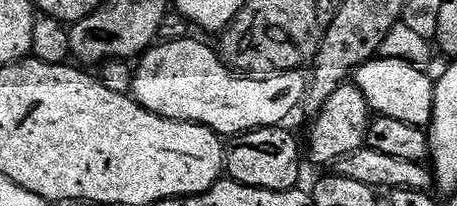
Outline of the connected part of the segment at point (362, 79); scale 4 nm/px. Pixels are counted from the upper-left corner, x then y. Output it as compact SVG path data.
M380 55L372 61L363 63L352 74L352 84L367 99L374 114L391 119L399 119L408 125L428 126L433 119L433 86L434 82L424 68L407 63L403 59L391 59Z

